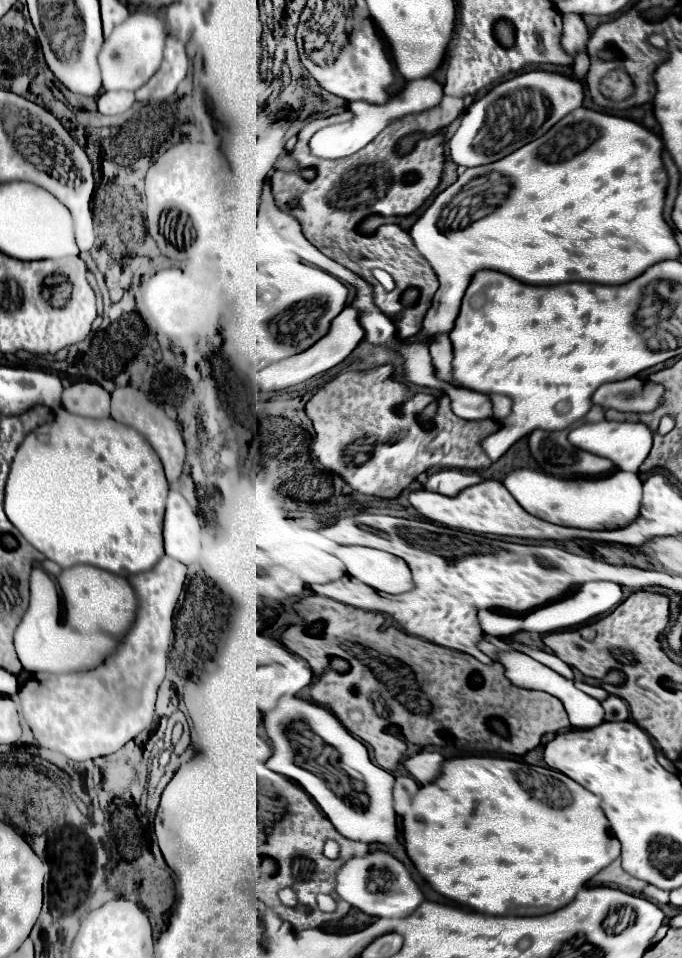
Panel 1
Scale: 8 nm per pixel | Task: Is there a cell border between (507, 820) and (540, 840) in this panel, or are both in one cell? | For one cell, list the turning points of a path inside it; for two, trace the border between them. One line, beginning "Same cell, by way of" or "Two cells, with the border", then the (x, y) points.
Same cell, by way of (523, 834)

